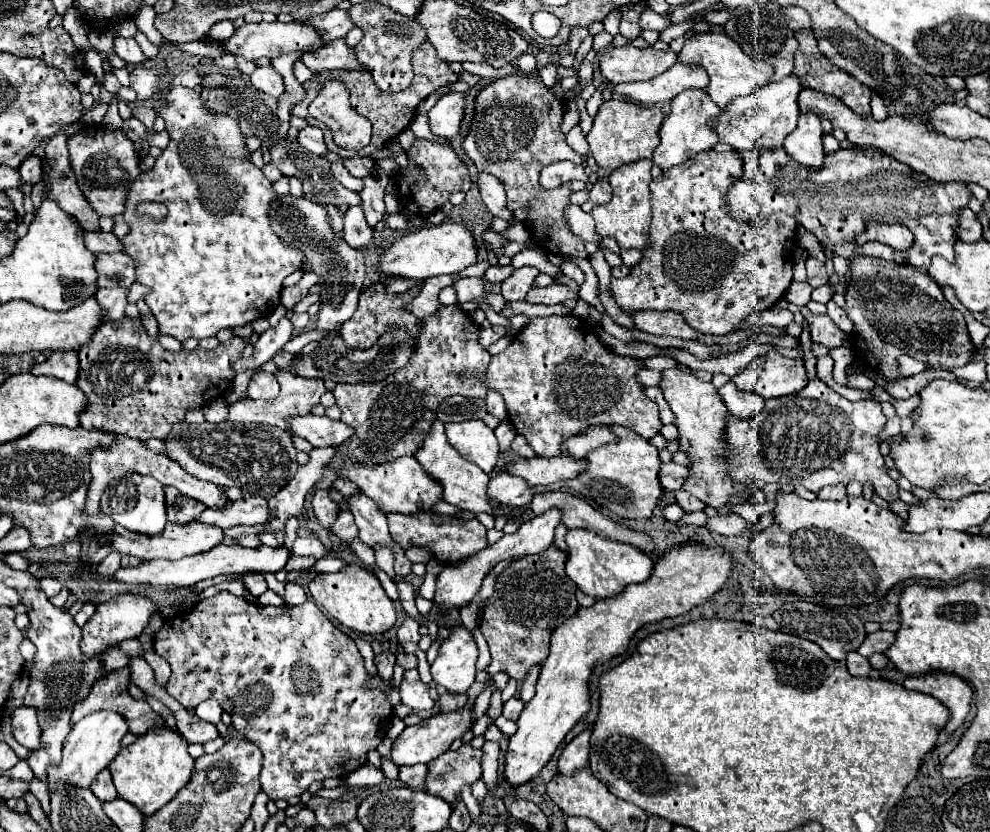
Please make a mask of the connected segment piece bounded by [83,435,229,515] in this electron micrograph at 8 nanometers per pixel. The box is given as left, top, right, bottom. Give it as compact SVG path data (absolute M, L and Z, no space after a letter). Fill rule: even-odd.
M119 435L117 443L111 449L93 449L91 451L91 485L89 485L89 495L87 495L87 503L85 503L85 513L89 515L97 515L101 513L99 501L103 491L107 489L107 483L111 479L123 479L123 475L131 475L131 473L139 473L139 475L149 475L153 479L157 479L161 485L173 485L177 487L183 495L189 495L201 503L205 503L207 507L225 507L229 503L225 489L215 485L215 483L207 483L203 479L195 479L191 473L183 471L183 467L179 467L179 463L175 463L173 459L169 459L163 453L153 453L151 449L145 447L145 443L141 443L139 439L131 439L127 435Z

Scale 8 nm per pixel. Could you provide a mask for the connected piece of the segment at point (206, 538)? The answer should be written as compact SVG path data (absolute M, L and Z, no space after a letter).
M193 521L189 525L167 523L165 529L157 535L139 535L139 533L127 531L125 527L115 525L115 533L111 537L111 547L121 551L121 553L139 557L139 559L171 559L171 561L175 561L175 559L183 559L189 555L209 551L211 547L219 545L221 541L223 541L223 529L221 527L211 527L211 525L205 525L199 521Z

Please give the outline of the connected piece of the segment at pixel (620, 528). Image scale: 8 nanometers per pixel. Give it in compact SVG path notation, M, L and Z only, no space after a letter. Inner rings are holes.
M545 491L545 493L537 493L529 505L529 509L539 515L545 513L549 509L559 509L563 511L563 525L567 529L575 529L575 527L583 527L583 529L591 529L603 537L609 539L617 539L623 543L631 543L635 547L639 547L645 553L653 551L653 543L647 535L637 533L625 525L615 523L613 519L605 517L601 511L593 509L589 503L585 503L583 499L567 493L567 491Z

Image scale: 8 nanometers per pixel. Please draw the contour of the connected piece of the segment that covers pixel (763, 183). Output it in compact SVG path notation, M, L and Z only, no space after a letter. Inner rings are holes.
M783 147L775 151L745 151L741 157L743 177L727 193L731 215L741 221L755 221L759 213L767 217L775 211L787 211L787 215L795 217L799 225L813 233L823 247L845 259L865 255L917 267L929 267L931 257L935 255L941 255L951 263L955 261L953 245L959 239L957 221L973 197L965 183L935 183L873 147L839 149L837 153L827 155L819 169L795 163ZM867 221L903 223L911 229L915 243L907 251L883 247L881 243L853 245L853 237L863 231Z

